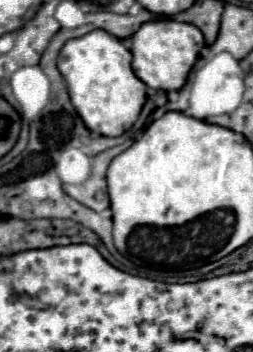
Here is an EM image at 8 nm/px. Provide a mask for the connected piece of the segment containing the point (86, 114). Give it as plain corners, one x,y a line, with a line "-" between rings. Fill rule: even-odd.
92,30
68,40
60,50
58,70
68,84
72,106
88,130
102,136
122,136
138,120
146,102
146,84
134,74
132,54
116,36
104,30

